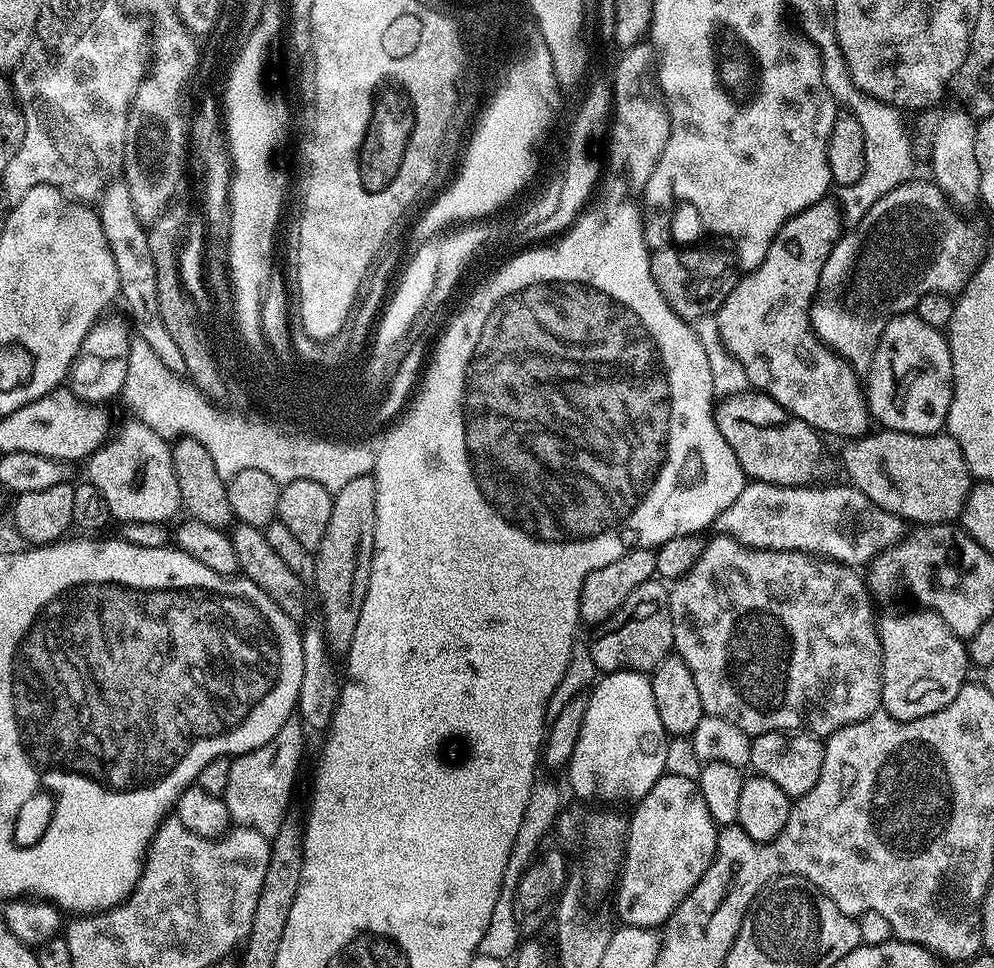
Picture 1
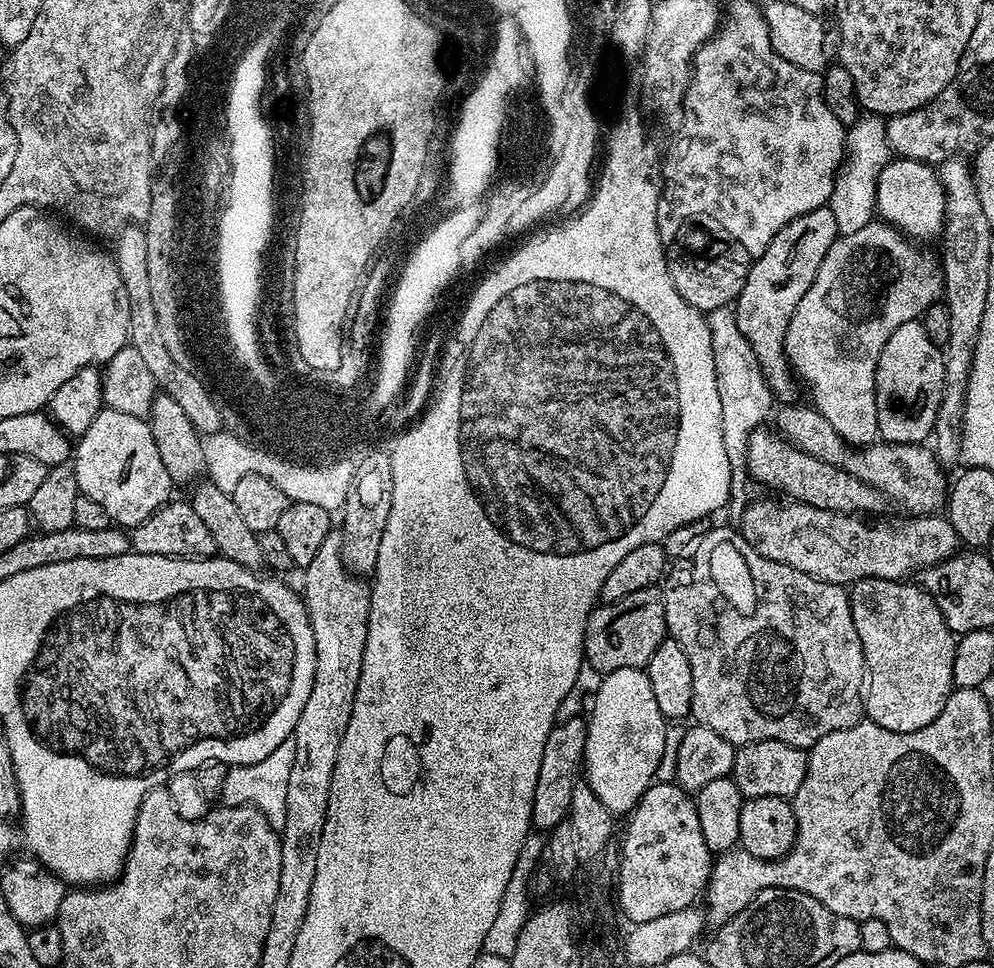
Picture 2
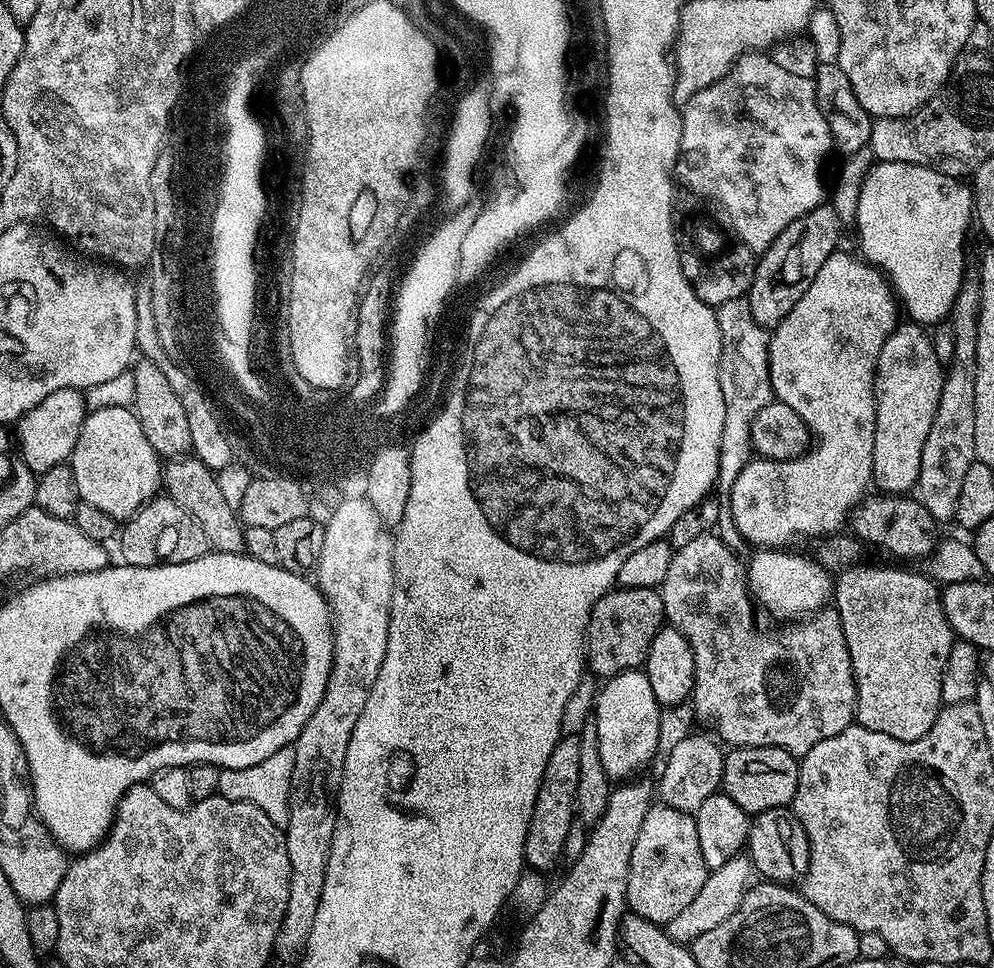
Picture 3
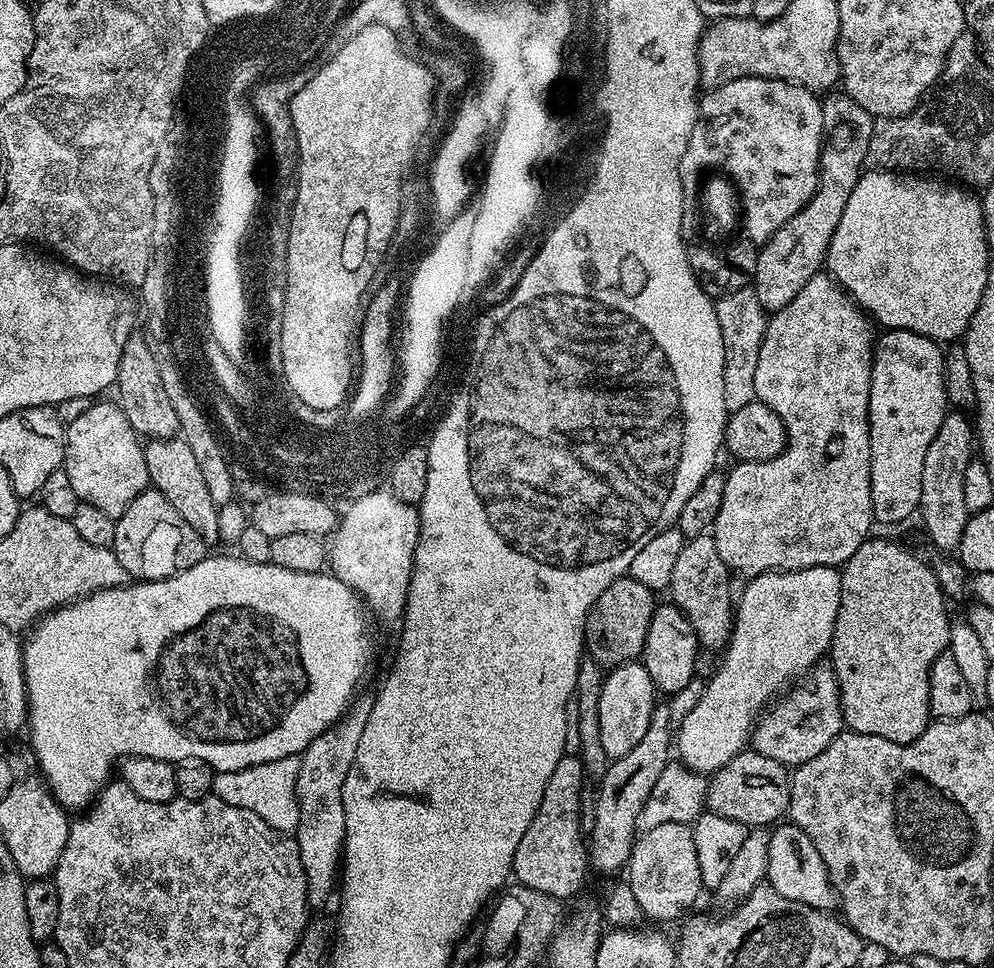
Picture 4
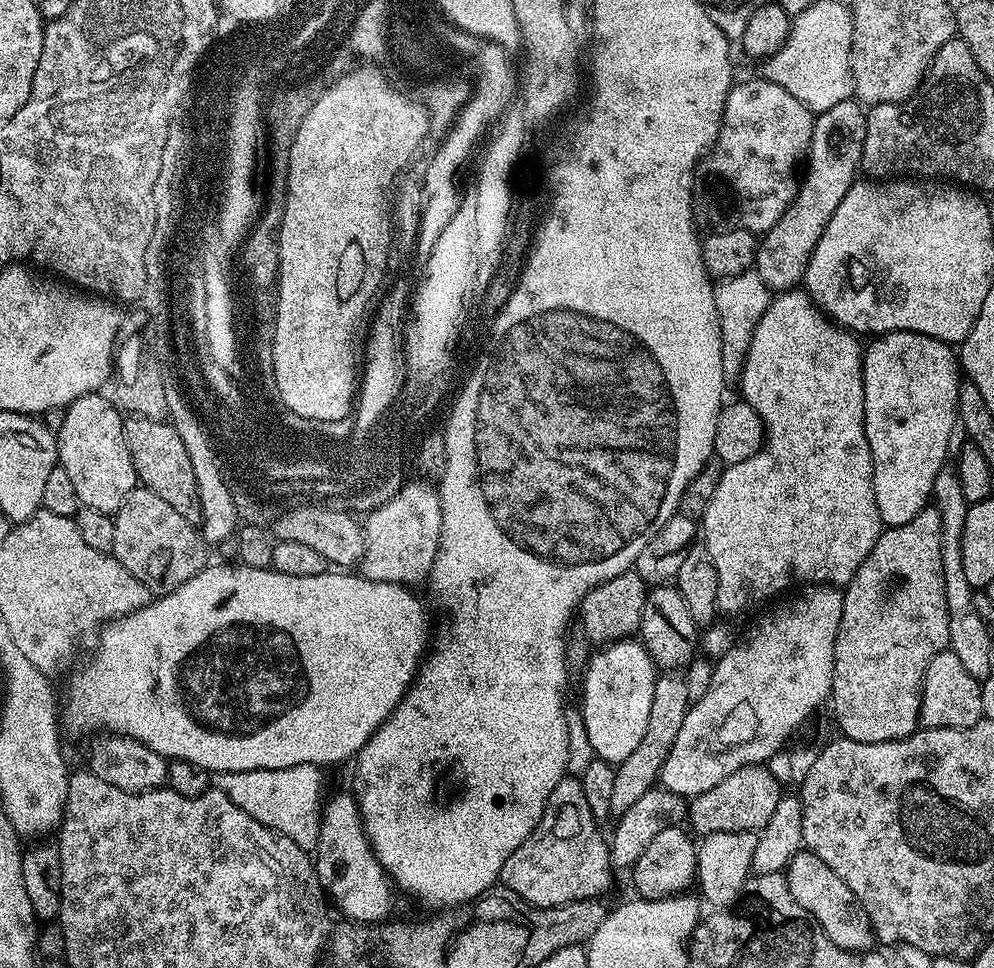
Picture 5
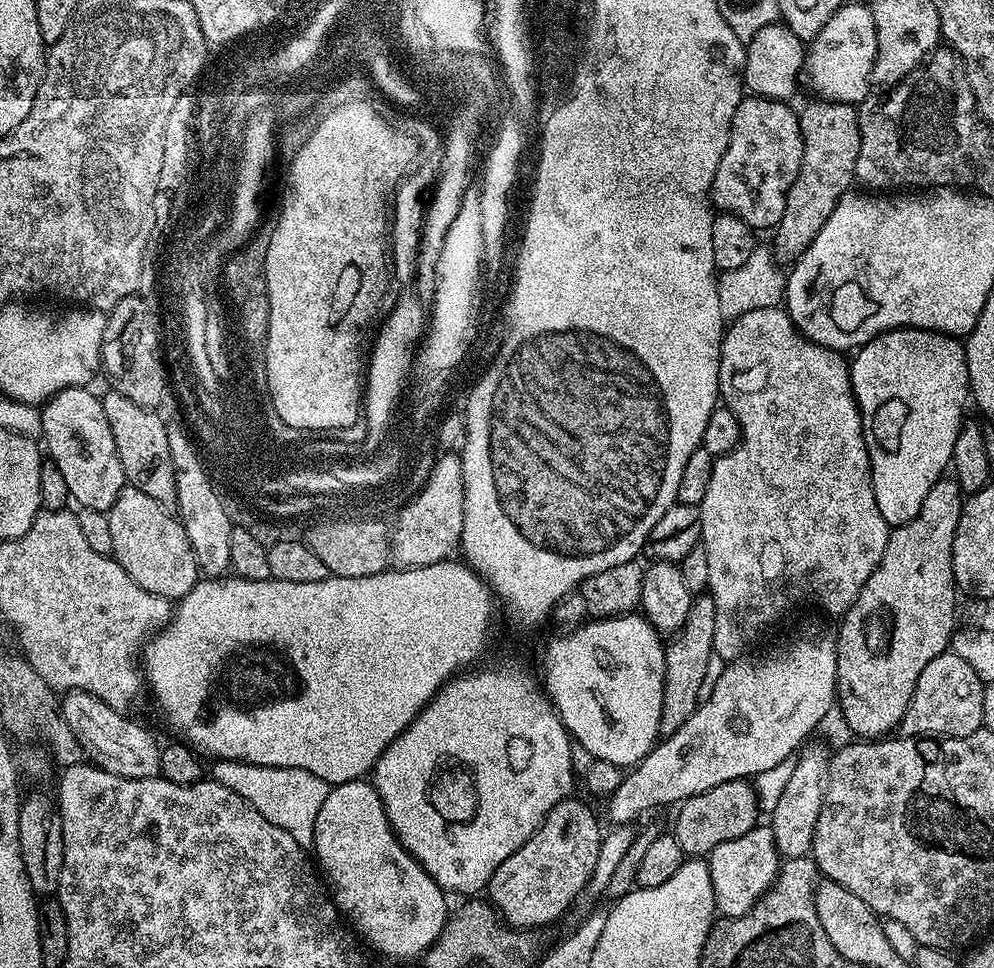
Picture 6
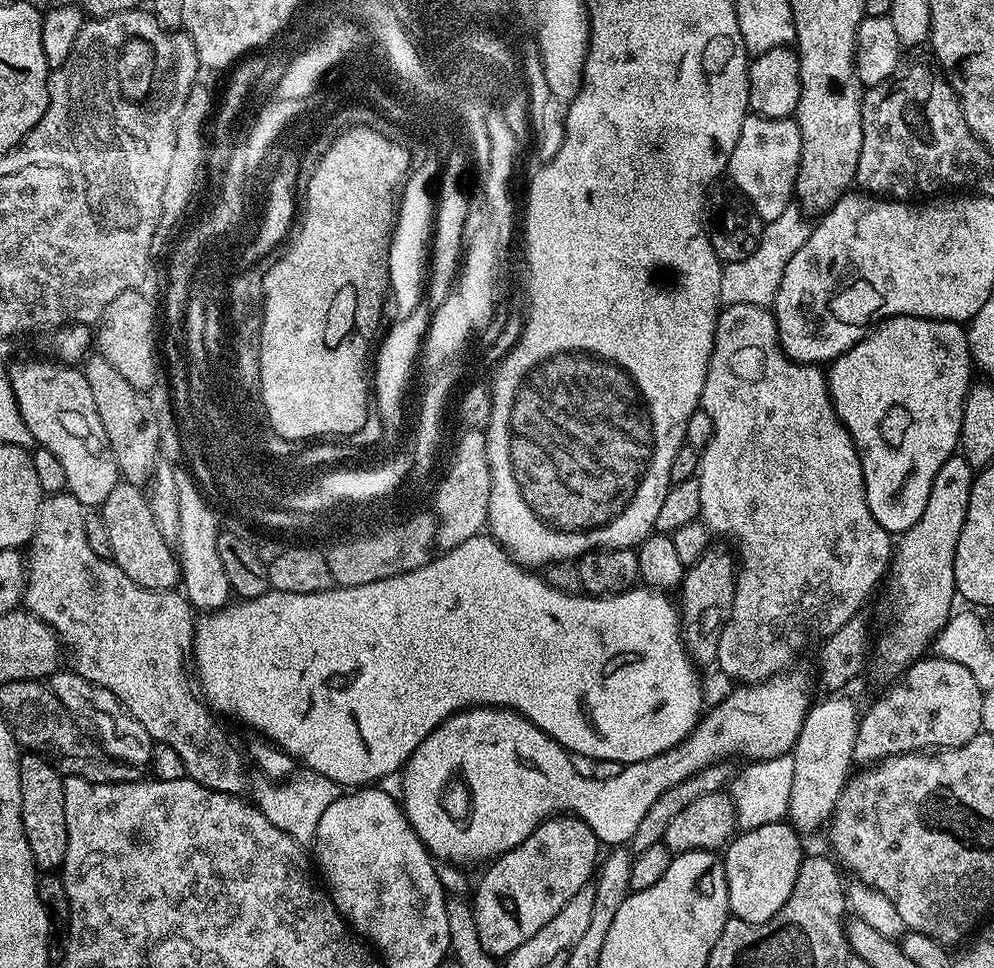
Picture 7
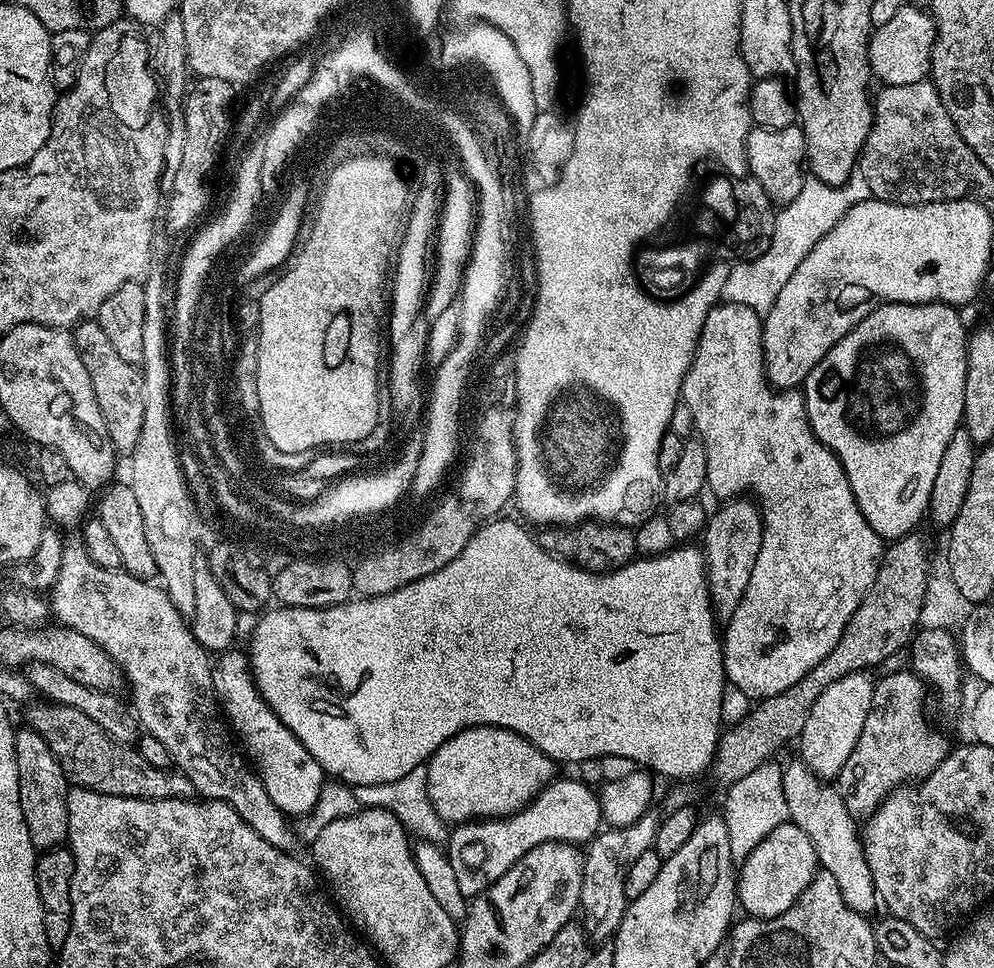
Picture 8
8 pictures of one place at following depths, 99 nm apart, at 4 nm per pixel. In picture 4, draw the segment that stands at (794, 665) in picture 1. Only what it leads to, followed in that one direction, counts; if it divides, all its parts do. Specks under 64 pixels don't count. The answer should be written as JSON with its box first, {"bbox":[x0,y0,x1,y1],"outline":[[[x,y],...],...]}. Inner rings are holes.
{"bbox":[670,535,845,766],"outline":[[[711,535],[691,537],[685,543],[678,562],[674,565],[674,578],[670,589],[671,603],[675,604],[694,626],[701,649],[723,649],[732,637],[734,619],[734,596],[728,593],[728,576],[730,569],[724,565]],[[817,666],[757,719],[750,748],[785,766],[805,764],[810,762],[810,758],[818,758],[818,754],[822,754],[822,750],[826,750],[826,746],[830,746],[830,742],[834,742],[836,735],[845,728],[836,675],[831,667]]]}

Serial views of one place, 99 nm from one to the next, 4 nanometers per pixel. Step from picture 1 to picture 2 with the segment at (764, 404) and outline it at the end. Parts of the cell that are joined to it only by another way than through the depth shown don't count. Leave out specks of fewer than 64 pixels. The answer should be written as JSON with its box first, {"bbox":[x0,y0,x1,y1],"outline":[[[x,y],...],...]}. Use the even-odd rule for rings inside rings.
{"bbox":[747,427,890,515],"outline":[[[758,427],[752,432],[747,444],[747,468],[749,477],[776,490],[780,490],[795,499],[797,503],[814,505],[816,509],[830,509],[844,512],[848,515],[880,514],[890,502],[876,487],[850,476],[833,464],[798,450],[793,444],[785,440],[779,433],[766,431],[765,427]]]}

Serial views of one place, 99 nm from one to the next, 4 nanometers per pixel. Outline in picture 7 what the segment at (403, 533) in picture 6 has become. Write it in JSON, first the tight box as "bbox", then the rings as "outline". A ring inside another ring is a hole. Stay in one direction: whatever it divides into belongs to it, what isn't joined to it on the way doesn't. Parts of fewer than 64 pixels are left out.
{"bbox":[434,434,492,550],"outline":[[[477,434],[464,437],[460,445],[459,459],[451,476],[446,479],[443,491],[434,500],[434,511],[437,519],[437,536],[435,543],[447,550],[474,538],[485,531],[488,523],[490,506],[490,486],[492,475],[488,465],[488,441]],[[442,546],[442,547],[441,547]]]}

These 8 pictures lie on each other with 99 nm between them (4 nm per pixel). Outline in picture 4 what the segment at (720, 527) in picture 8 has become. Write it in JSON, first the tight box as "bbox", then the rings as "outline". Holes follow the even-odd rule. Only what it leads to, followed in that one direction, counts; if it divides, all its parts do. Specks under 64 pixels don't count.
{"bbox":[586,703,674,872],"outline":[[[657,703],[652,710],[650,726],[646,726],[646,734],[642,734],[642,742],[638,742],[630,754],[615,757],[606,774],[599,777],[600,789],[594,798],[594,828],[586,840],[588,863],[595,871],[597,868],[600,872],[616,872],[627,865],[636,845],[642,806],[646,806],[646,798],[650,798],[650,790],[654,790],[658,774],[666,770],[673,756],[674,721],[667,703]]]}

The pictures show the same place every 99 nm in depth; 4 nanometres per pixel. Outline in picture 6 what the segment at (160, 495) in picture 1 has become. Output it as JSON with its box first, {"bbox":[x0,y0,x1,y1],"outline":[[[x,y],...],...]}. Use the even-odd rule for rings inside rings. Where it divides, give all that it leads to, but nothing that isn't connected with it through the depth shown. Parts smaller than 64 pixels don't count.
{"bbox":[39,387,126,512],"outline":[[[87,387],[67,388],[43,405],[39,431],[44,431],[43,447],[47,455],[62,470],[62,478],[66,478],[69,497],[77,500],[80,508],[89,508],[99,512],[107,512],[114,506],[118,494],[126,487],[122,462],[118,462],[118,446],[114,446],[114,434],[110,430],[110,422],[106,422],[104,401],[99,395],[88,392]]]}

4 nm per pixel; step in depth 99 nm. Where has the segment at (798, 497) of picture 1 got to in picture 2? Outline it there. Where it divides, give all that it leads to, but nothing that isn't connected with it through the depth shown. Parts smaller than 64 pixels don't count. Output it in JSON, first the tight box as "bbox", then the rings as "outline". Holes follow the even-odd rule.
{"bbox":[738,499,961,586],"outline":[[[753,499],[749,503],[748,509],[742,514],[742,518],[738,522],[738,530],[744,536],[746,542],[750,542],[750,546],[754,546],[754,550],[758,550],[758,554],[762,554],[762,558],[770,558],[774,562],[782,562],[786,566],[794,566],[794,570],[802,570],[802,574],[810,574],[814,578],[818,578],[822,582],[834,582],[851,586],[857,580],[865,580],[866,578],[882,578],[883,580],[904,580],[911,574],[919,573],[921,568],[929,568],[935,564],[941,564],[943,560],[948,560],[955,556],[958,549],[961,547],[958,534],[954,530],[954,526],[950,526],[947,515],[933,514],[931,516],[912,516],[904,518],[900,524],[900,528],[895,528],[892,524],[872,524],[868,525],[867,519],[861,518],[859,515],[848,515],[844,512],[835,512],[830,509],[816,509],[814,505],[802,504],[797,502],[786,502],[790,504],[775,504],[772,500],[756,500]]]}

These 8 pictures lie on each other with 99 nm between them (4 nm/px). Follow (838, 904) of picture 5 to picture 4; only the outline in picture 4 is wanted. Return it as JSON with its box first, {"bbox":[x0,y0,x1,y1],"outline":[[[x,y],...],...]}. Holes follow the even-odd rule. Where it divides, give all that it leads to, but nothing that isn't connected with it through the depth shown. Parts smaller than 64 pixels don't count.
{"bbox":[766,822,838,913],"outline":[[[791,822],[777,823],[771,829],[766,882],[778,890],[782,898],[790,898],[790,902],[802,902],[822,912],[831,913],[838,904],[836,887],[826,870],[826,862],[822,862],[822,854],[818,854],[818,846],[814,846],[814,842],[806,838],[800,827]]]}

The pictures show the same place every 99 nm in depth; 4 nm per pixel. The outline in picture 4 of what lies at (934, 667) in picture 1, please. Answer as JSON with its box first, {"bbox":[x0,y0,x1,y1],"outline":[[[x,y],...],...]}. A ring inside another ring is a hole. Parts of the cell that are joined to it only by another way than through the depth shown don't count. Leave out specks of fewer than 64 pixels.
{"bbox":[830,535,950,744],"outline":[[[873,535],[864,540],[854,554],[850,554],[848,561],[842,565],[840,581],[840,605],[838,606],[838,618],[834,622],[834,634],[832,635],[832,646],[830,649],[830,667],[836,675],[836,681],[840,687],[840,709],[844,715],[844,722],[847,731],[858,734],[874,734],[878,738],[886,738],[890,742],[909,744],[914,742],[925,732],[930,723],[928,703],[930,702],[930,670],[941,654],[949,647],[948,635],[950,634],[950,615],[948,616],[949,605],[939,586],[939,580],[933,572],[933,565],[924,560],[919,560],[910,549],[896,540],[883,540],[882,537]]]}

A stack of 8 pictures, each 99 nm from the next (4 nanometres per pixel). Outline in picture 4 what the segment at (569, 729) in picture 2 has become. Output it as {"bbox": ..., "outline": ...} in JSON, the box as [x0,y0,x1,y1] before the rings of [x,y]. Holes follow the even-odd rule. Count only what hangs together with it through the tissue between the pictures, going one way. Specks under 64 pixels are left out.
{"bbox":[511,754,590,902],"outline":[[[565,754],[550,773],[538,814],[534,814],[530,830],[522,834],[522,842],[518,842],[518,850],[514,850],[512,859],[511,875],[515,883],[550,894],[561,902],[582,891],[590,873],[586,833],[580,828],[580,806],[585,799],[584,780],[586,773],[579,755]]]}

